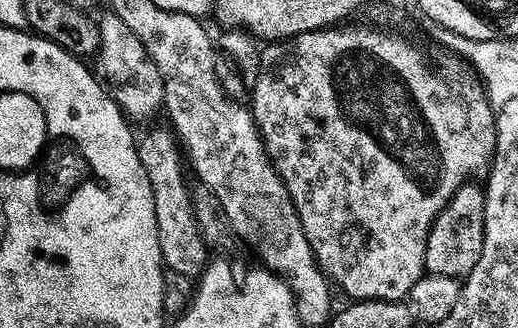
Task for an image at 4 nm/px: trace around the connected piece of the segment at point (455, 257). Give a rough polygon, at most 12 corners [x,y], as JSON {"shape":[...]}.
{"shape":[[464,183],[437,214],[425,269],[463,281],[483,253],[485,192]]}

